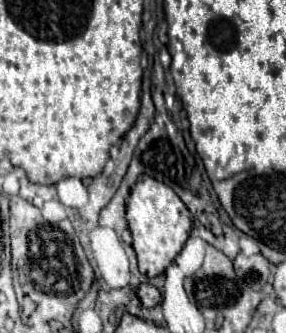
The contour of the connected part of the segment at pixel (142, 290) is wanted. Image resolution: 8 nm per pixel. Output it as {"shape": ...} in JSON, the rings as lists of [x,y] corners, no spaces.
{"shape":[[[140,284],[138,290],[136,290],[136,294],[138,294],[140,302],[142,302],[146,308],[152,308],[152,306],[160,304],[160,300],[162,300],[162,294],[160,294],[152,284]]]}

